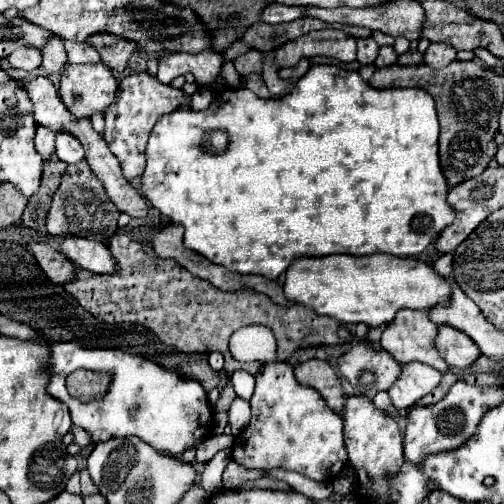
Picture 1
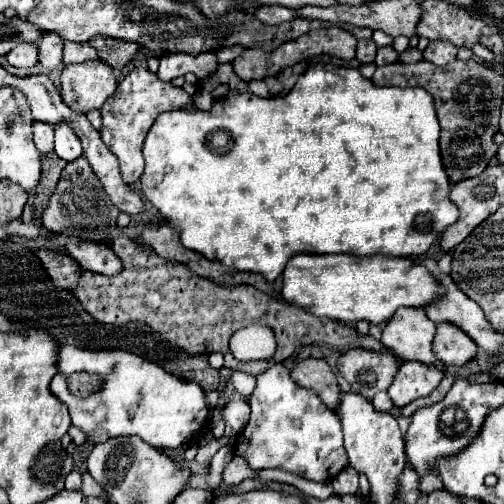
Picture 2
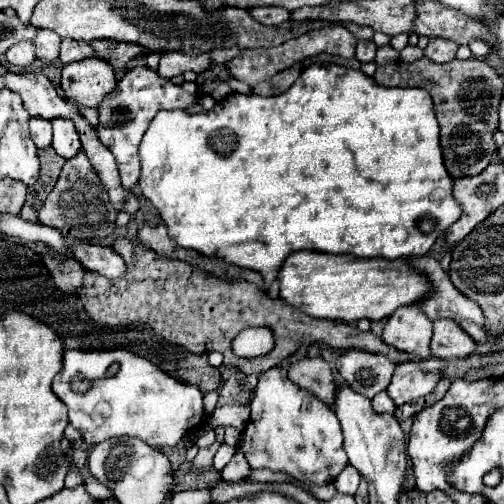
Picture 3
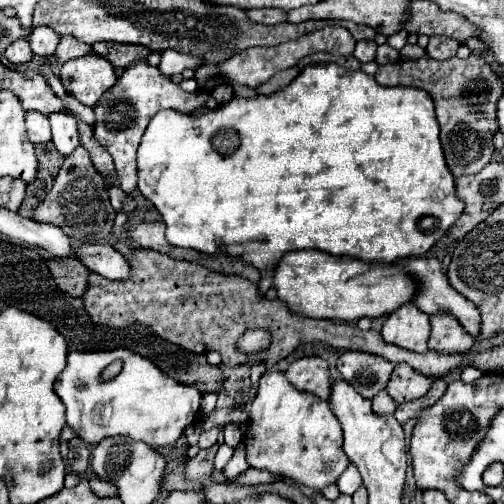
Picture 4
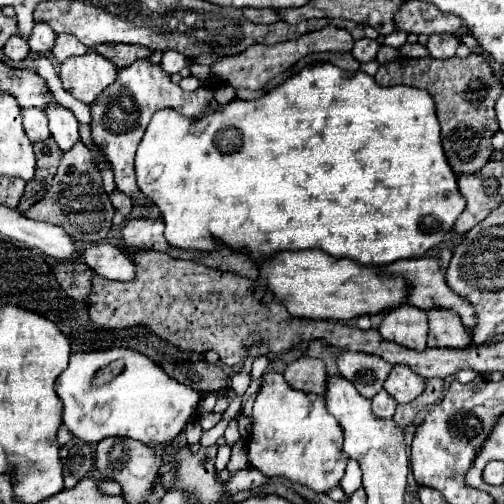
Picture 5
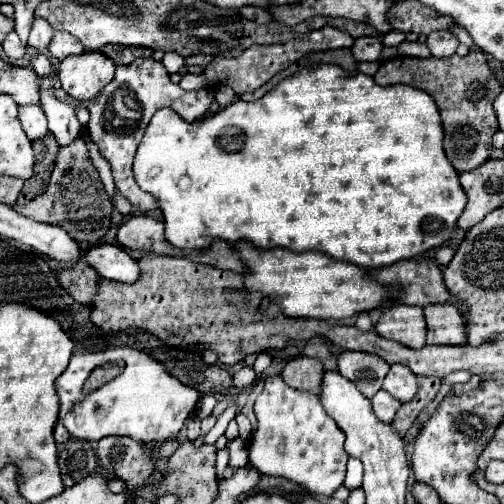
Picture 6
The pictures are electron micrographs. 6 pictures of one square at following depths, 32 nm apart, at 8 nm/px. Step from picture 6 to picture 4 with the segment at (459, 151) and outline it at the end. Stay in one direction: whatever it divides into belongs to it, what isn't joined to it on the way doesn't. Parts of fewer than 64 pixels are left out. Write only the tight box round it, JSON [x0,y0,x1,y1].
[374,54,502,178]

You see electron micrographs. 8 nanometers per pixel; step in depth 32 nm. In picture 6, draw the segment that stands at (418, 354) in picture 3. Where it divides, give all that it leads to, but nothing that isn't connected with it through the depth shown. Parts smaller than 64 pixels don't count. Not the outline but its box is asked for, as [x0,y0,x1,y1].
[376,304,426,348]

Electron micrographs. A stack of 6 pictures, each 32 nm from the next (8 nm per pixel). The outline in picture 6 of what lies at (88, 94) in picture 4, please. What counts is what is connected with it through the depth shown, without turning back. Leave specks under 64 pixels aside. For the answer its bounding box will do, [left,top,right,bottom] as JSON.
[58,52,114,100]

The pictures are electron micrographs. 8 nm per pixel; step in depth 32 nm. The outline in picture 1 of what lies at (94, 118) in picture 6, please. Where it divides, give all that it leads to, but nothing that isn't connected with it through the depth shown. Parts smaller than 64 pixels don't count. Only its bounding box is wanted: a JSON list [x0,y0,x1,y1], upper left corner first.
[104,74,186,180]

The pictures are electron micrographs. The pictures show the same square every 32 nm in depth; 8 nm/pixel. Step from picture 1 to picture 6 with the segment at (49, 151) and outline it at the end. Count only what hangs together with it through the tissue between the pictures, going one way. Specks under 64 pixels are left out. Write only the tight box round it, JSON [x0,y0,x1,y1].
[20,106,48,140]

